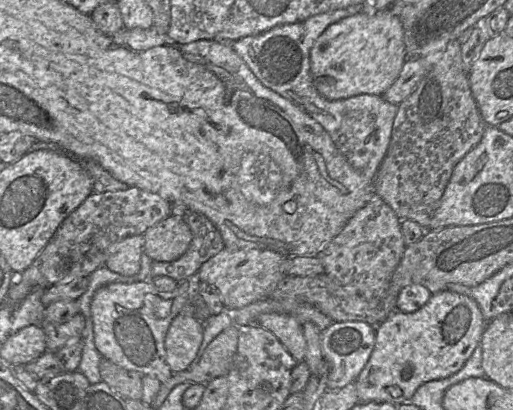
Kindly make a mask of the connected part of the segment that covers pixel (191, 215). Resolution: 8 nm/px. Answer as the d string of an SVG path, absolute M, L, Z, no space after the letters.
M187 210L184 219L192 233L187 251L172 262L153 261L151 281L158 276L168 276L177 282L184 281L197 274L203 263L225 248L220 232L205 215Z

